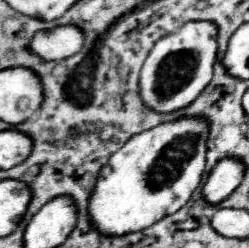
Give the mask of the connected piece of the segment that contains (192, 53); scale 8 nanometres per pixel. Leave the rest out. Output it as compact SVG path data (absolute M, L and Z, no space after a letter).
M191 20L183 24L177 32L163 36L155 42L141 70L141 98L145 106L157 112L173 112L191 104L201 90L213 78L215 48L217 48L217 24L209 20Z

